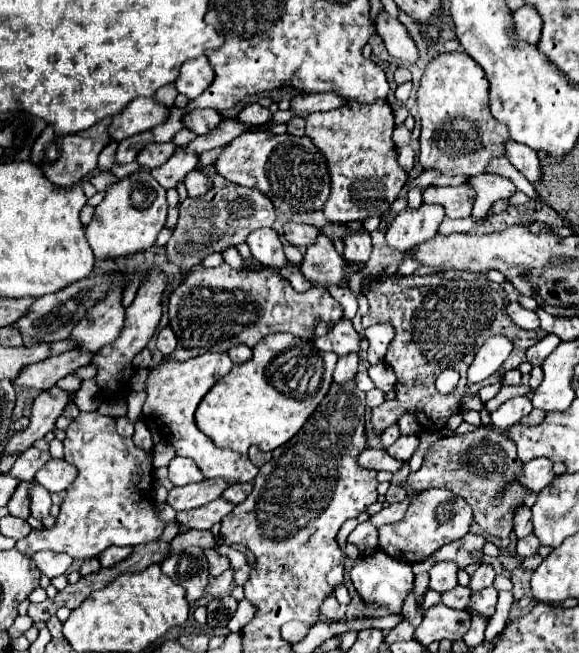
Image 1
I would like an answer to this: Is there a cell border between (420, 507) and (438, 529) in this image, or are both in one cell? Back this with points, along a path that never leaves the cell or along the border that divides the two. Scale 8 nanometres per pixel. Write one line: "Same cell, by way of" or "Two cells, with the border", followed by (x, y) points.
Same cell, by way of (434, 536), (440, 531)

